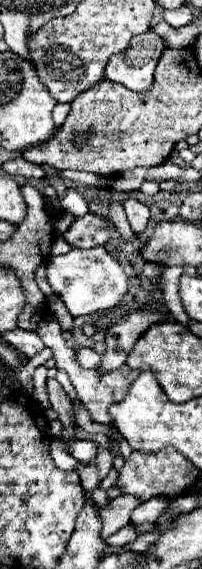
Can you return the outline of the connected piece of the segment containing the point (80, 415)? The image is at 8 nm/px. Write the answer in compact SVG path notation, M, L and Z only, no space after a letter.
M73 399L73 413L75 413L75 423L79 425L79 427L82 427L86 431L90 433L103 433L105 435L109 435L109 429L105 427L104 425L97 425L97 423L93 423L91 419L89 419L89 413L81 407L81 405L77 405L77 401Z

